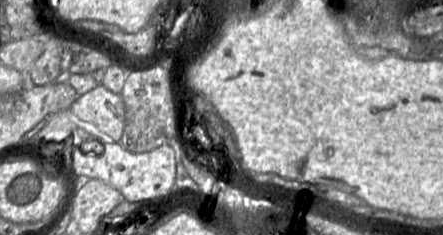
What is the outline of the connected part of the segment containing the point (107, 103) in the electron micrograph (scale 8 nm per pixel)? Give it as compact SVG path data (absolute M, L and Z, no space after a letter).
M98 84L79 96L70 111L82 121L93 123L113 141L121 140L125 128L125 105L120 94Z

